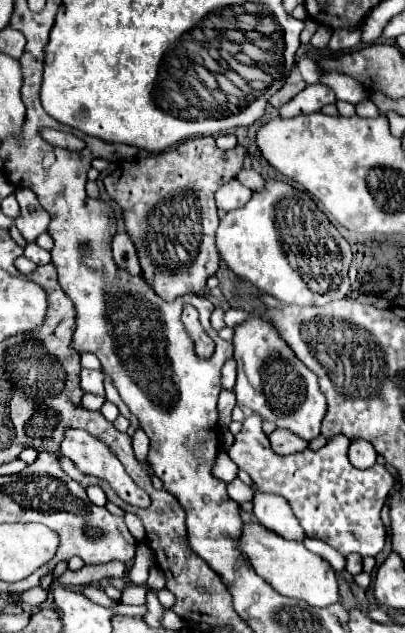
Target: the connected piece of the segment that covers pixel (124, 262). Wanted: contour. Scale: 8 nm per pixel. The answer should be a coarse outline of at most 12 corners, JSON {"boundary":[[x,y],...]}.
{"boundary":[[125,232],[115,234],[111,250],[119,268],[141,272],[135,246]]}

